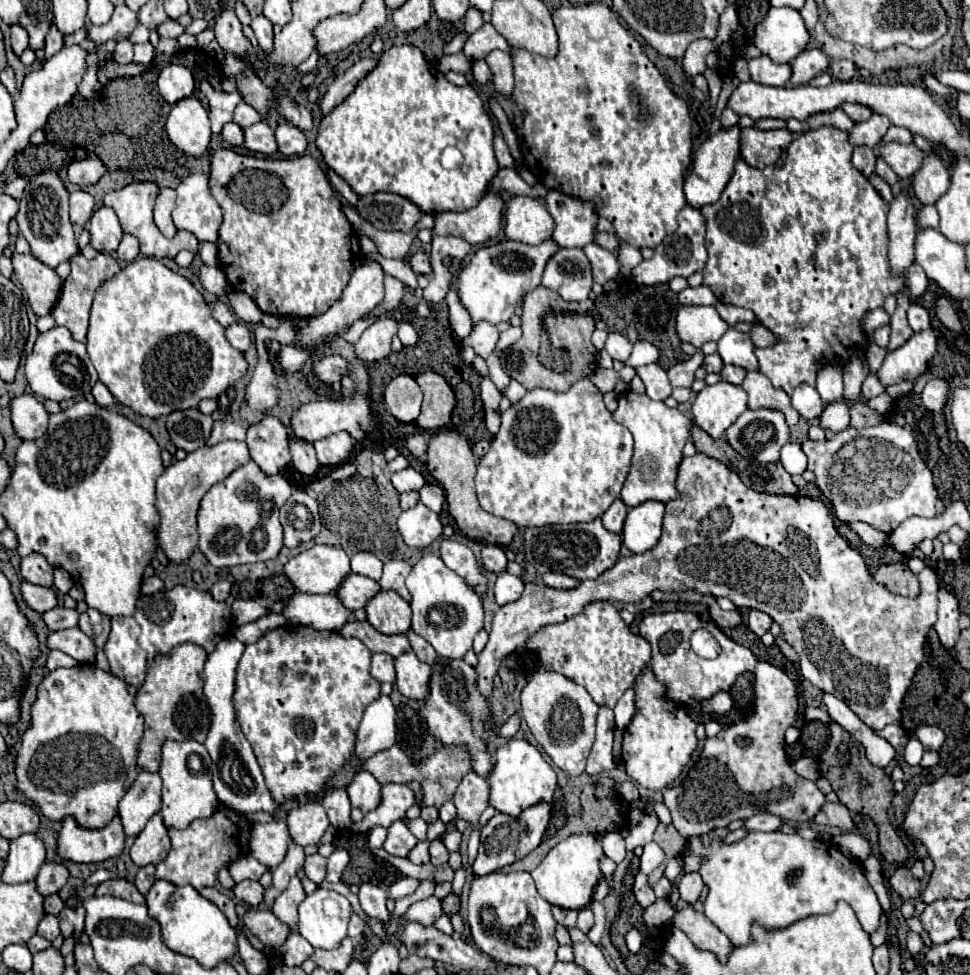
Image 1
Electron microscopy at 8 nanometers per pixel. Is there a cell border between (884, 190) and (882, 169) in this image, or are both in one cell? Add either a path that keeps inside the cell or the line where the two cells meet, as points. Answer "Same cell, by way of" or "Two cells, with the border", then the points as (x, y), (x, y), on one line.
Two cells, with the border (874, 173), (877, 173), (891, 187)

